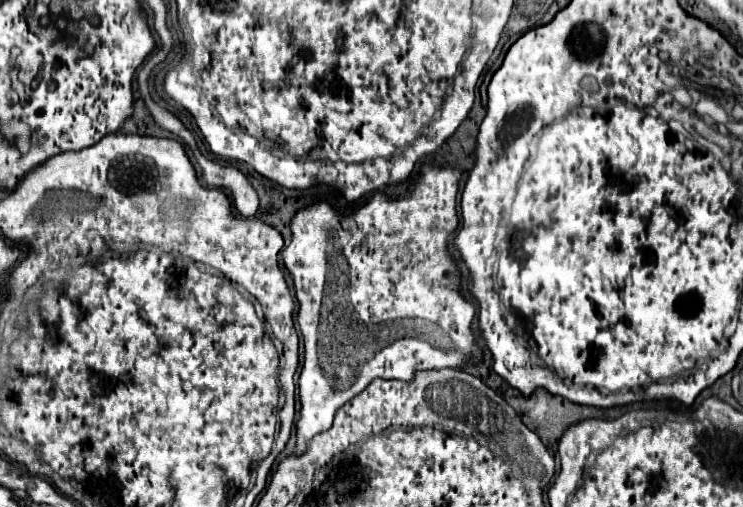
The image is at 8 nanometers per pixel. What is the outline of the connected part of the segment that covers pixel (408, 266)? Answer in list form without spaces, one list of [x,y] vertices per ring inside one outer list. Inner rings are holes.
[[[423,168],[423,174],[419,178],[419,182],[415,184],[415,190],[411,194],[405,194],[399,200],[389,200],[383,194],[375,194],[363,208],[359,208],[355,214],[345,216],[339,220],[339,214],[329,208],[327,202],[319,202],[313,204],[309,208],[303,208],[295,214],[295,218],[291,220],[291,230],[293,230],[293,240],[291,244],[283,250],[283,260],[285,266],[289,270],[289,274],[293,276],[293,284],[295,284],[295,296],[299,300],[299,312],[297,312],[297,322],[305,340],[305,364],[299,376],[299,388],[301,388],[301,418],[297,422],[297,454],[305,452],[305,444],[311,436],[331,428],[333,424],[333,414],[337,408],[341,408],[341,404],[345,404],[347,400],[351,400],[351,396],[359,394],[361,390],[367,388],[367,384],[375,378],[383,378],[383,380],[411,380],[415,370],[439,370],[439,368],[459,368],[463,360],[471,358],[471,360],[481,360],[481,350],[475,346],[473,342],[473,334],[471,334],[471,320],[475,316],[475,306],[463,298],[457,290],[459,284],[459,276],[455,272],[455,266],[447,254],[447,238],[455,233],[459,226],[459,218],[456,212],[456,196],[457,182],[459,182],[459,172],[449,170],[449,168]]]

